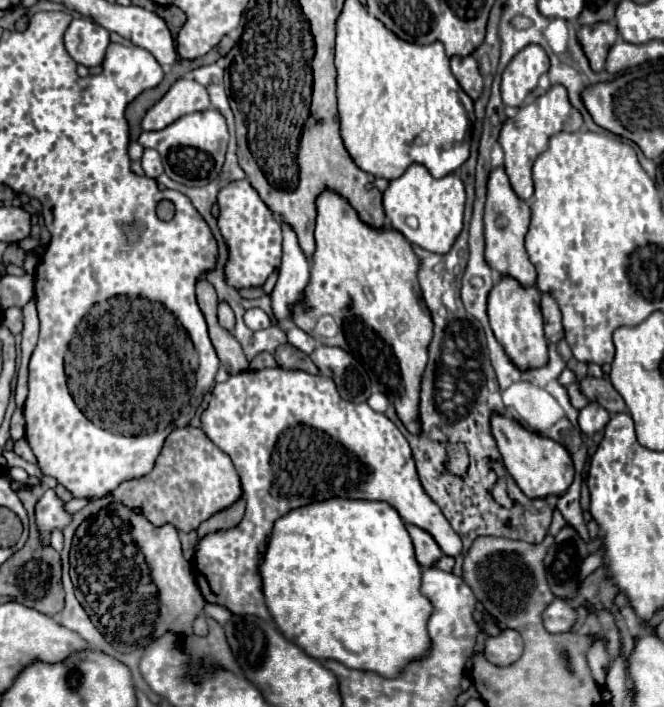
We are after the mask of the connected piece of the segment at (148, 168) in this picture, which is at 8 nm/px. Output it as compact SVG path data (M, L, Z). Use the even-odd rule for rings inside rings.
M144 149L142 169L144 169L146 177L152 177L152 179L156 179L160 173L164 173L164 169L162 169L162 159L160 159L158 151L154 151L154 149Z

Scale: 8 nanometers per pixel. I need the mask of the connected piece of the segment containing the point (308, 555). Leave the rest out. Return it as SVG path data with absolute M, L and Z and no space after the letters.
M332 497L292 509L274 523L260 575L274 623L310 657L334 659L350 669L396 677L408 661L424 657L430 649L426 623L432 605L420 593L422 569L418 569L402 517L386 501Z

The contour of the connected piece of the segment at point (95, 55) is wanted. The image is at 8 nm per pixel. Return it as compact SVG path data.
M72 19L64 33L64 47L68 55L86 67L96 67L104 61L104 53L108 47L108 31L90 21L90 19Z

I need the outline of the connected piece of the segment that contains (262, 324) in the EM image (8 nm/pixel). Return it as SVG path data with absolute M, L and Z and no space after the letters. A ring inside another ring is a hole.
M248 309L244 315L244 321L250 329L258 331L258 329L266 329L270 327L270 317L262 311L262 309Z

